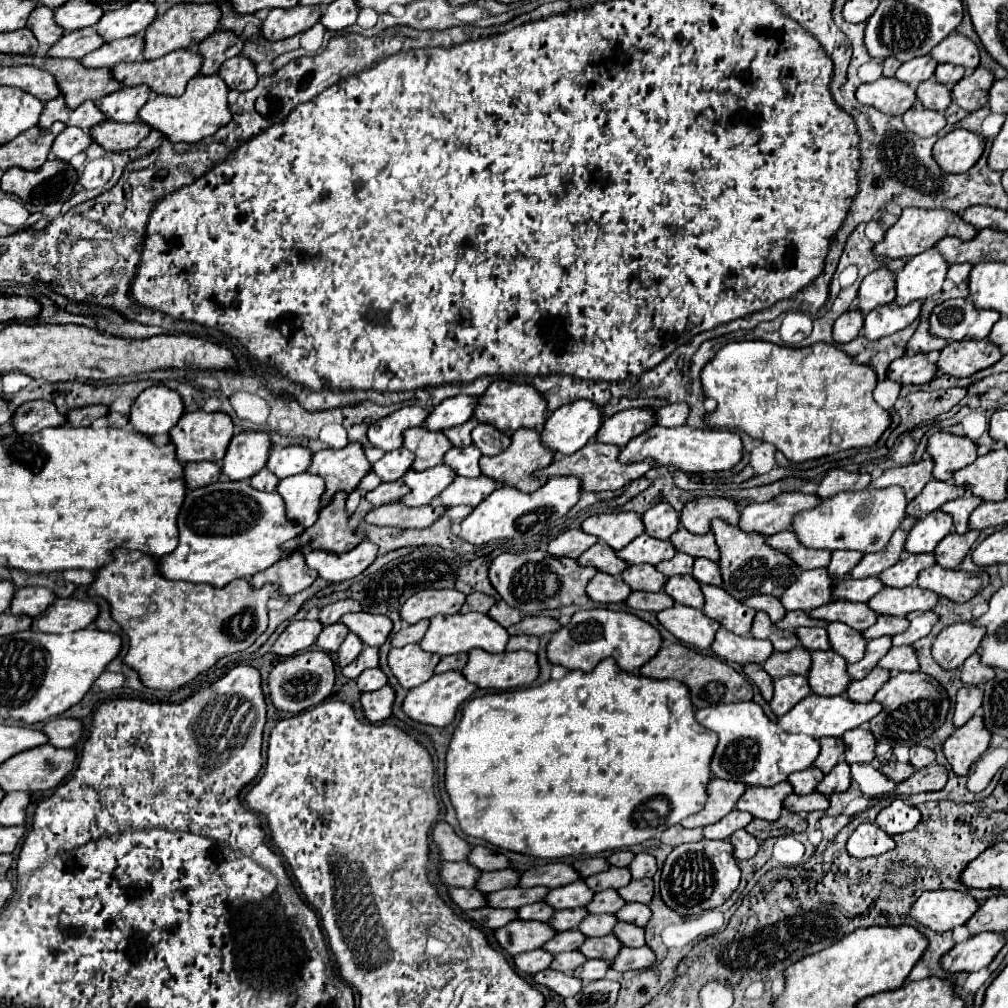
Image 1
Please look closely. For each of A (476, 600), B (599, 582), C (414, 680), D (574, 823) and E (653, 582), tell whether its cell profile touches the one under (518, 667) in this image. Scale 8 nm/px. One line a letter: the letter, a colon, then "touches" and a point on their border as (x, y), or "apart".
A: apart
B: apart
C: apart
D: touches (514, 688)
E: apart

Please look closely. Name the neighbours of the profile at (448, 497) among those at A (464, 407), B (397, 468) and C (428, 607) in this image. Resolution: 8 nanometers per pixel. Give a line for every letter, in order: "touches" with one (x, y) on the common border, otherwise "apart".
A: apart
B: apart
C: apart

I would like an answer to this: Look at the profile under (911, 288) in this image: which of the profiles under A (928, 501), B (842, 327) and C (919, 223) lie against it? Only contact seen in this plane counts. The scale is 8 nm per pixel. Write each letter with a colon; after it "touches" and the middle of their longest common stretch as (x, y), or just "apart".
A: apart
B: apart
C: touches (920, 253)

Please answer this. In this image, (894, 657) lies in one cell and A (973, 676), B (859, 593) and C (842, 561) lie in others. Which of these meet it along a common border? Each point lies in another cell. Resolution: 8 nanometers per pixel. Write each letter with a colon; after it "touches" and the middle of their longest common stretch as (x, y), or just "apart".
A: apart
B: apart
C: apart

